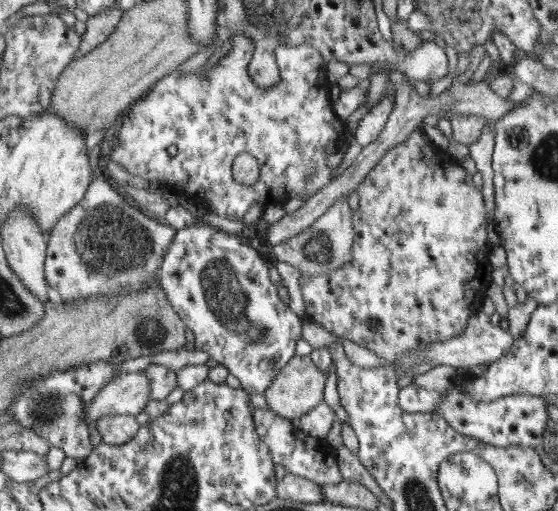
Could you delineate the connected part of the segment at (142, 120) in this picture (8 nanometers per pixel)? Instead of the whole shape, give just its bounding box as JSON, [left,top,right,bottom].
[110,33,345,220]

